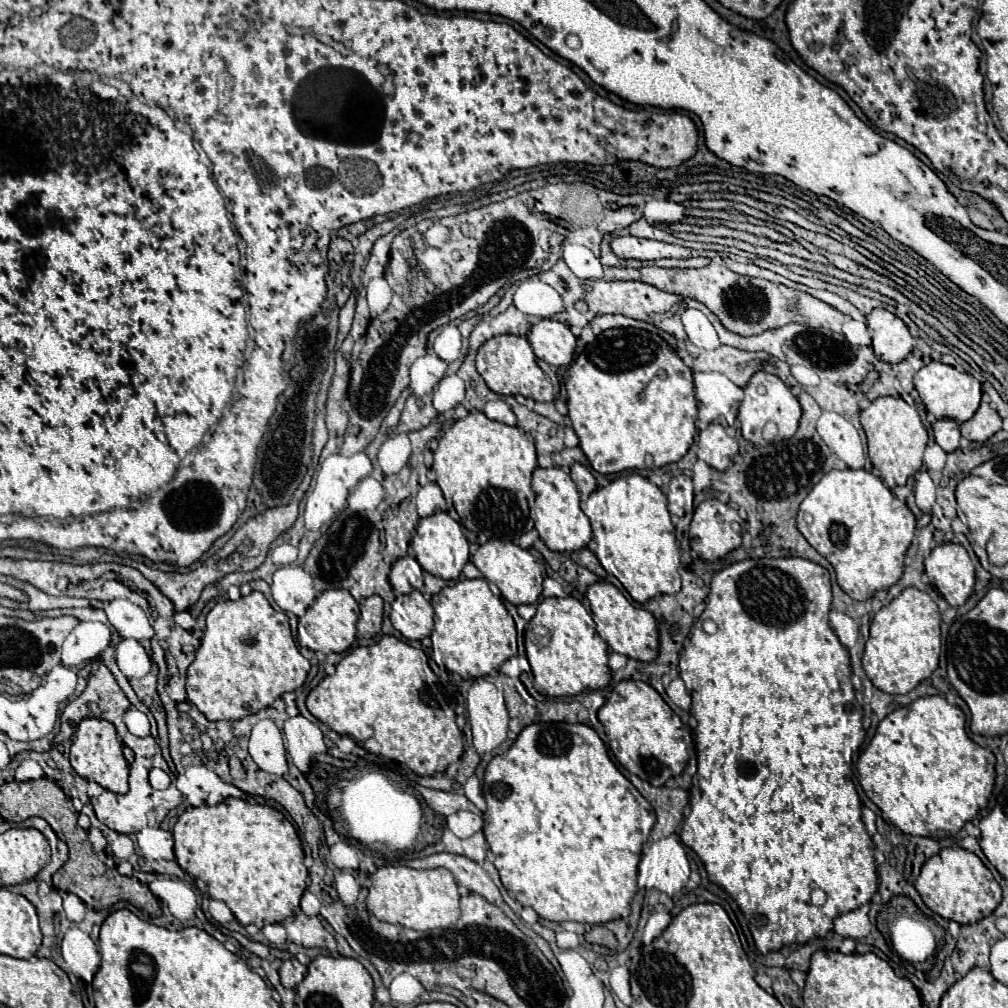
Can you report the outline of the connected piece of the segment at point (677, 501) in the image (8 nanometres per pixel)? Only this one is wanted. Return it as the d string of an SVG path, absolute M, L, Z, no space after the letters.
M686 474L672 478L668 486L668 510L674 516L674 520L680 520L692 512L692 500L694 500L692 480Z

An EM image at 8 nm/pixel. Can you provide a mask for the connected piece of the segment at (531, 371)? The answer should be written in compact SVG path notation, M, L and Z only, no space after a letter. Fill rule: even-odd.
M500 334L486 340L478 350L476 368L478 368L478 374L484 378L486 386L500 396L524 396L536 402L552 402L560 394L556 372L552 370L552 366L536 358L526 336Z

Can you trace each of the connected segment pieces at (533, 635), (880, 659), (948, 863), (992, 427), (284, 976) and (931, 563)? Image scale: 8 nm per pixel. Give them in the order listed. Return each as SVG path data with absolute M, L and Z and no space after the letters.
M544 598L536 616L526 626L526 658L533 674L533 686L548 698L574 697L586 690L602 690L612 674L608 668L608 644L598 636L592 614L580 600Z
M906 588L884 606L870 624L870 638L862 666L870 682L888 694L908 694L938 668L940 654L940 612L936 602L918 588Z
M944 848L934 854L924 866L916 880L916 890L924 904L946 920L954 920L962 926L976 924L990 916L1002 900L1002 890L994 880L992 872L982 864L982 860L964 848Z
M984 402L968 422L960 424L960 430L962 430L962 436L970 442L986 442L998 430L1002 430L1002 418L990 404Z
M296 958L284 960L284 964L280 966L280 980L284 988L296 988L302 982L304 974L306 974L306 968Z
M946 542L936 546L924 566L930 582L950 606L962 606L973 593L975 567L962 544Z

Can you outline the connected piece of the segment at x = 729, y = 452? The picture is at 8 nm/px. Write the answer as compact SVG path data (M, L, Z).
M712 422L706 430L699 432L698 458L710 464L714 470L726 470L732 464L734 454L739 453L737 439L730 436L720 424Z

